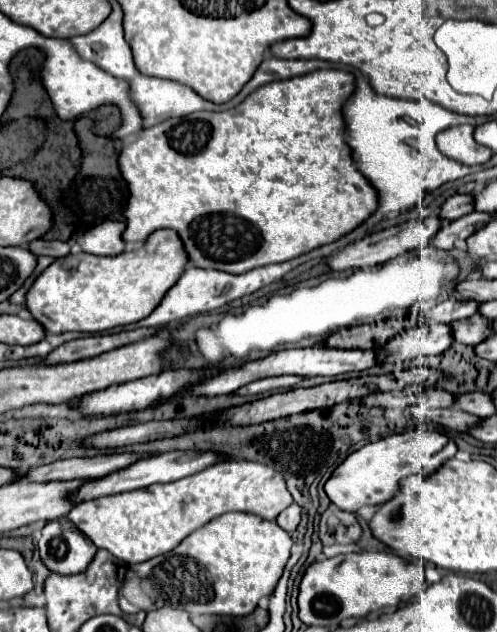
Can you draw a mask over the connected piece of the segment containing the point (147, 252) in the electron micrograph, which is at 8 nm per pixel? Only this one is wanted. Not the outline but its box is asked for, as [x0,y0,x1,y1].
[27,229,189,333]

